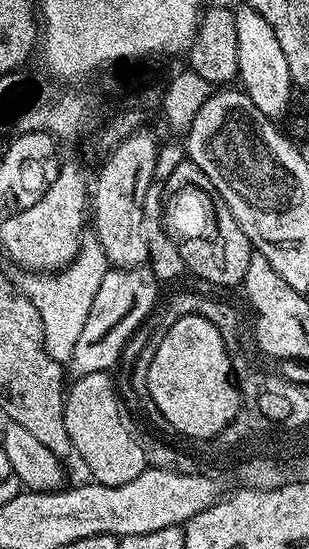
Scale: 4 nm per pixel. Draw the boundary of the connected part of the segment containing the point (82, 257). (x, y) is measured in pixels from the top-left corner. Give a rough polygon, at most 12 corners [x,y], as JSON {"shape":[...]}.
{"shape":[[97,235],[52,274],[25,274],[21,293],[39,310],[44,346],[73,356],[99,282],[110,267]]}

